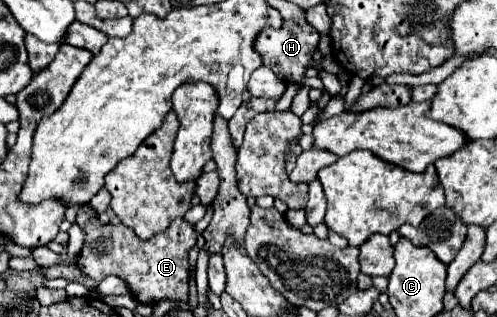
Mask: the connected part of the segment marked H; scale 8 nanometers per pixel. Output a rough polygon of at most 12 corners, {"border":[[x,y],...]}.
{"border":[[284,19],[254,39],[262,65],[300,83],[320,33],[306,19]]}

